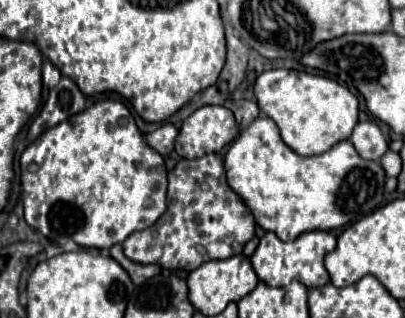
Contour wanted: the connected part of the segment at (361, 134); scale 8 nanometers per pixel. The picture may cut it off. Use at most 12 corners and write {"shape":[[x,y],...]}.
{"shape":[[358,122],[350,142],[366,160],[380,160],[388,142],[374,122]]}

